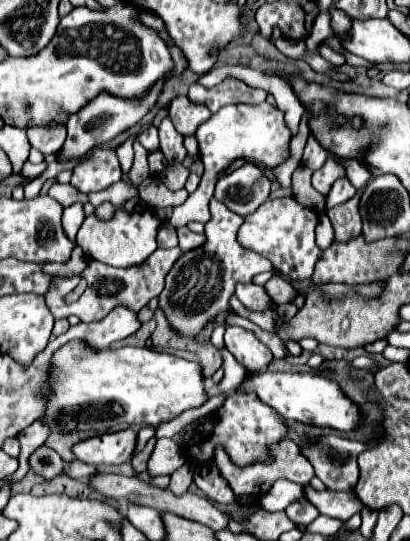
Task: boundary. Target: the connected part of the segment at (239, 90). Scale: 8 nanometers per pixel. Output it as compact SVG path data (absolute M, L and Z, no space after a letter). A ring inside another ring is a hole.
M231 79L219 83L211 89L205 89L199 83L191 85L191 89L189 89L189 99L195 103L203 103L211 113L217 113L225 105L237 105L237 103L259 105L265 101L265 97L267 97L265 91L251 89L251 87L243 85L241 81L231 81Z

